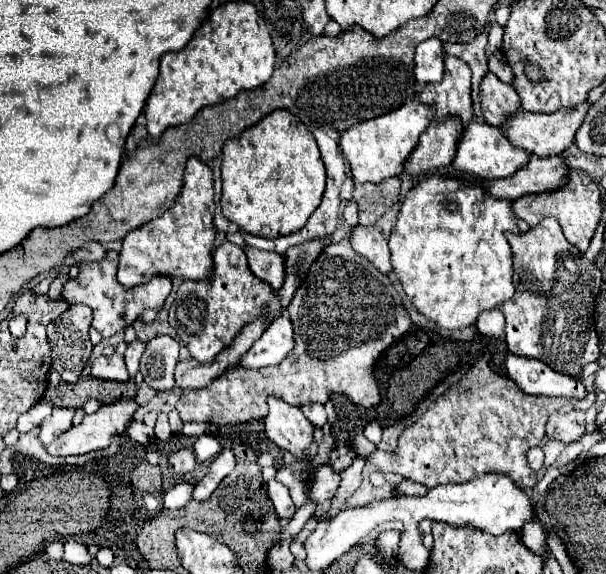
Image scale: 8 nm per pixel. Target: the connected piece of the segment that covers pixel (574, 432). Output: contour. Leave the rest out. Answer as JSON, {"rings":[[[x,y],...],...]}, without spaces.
{"rings":[[[573,406],[559,408],[549,416],[547,436],[551,440],[575,442],[585,434],[585,414]]]}

